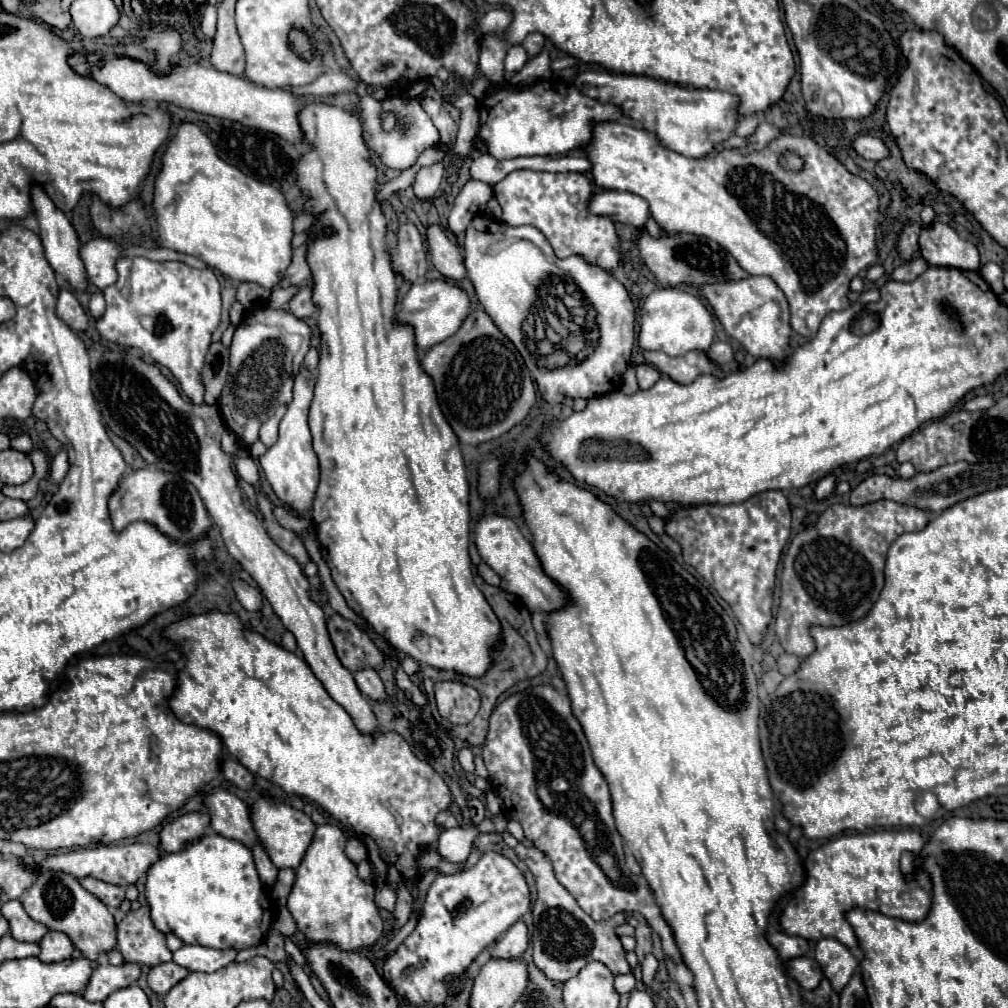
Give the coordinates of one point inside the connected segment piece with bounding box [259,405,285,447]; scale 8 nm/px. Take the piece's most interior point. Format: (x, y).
(268, 433)

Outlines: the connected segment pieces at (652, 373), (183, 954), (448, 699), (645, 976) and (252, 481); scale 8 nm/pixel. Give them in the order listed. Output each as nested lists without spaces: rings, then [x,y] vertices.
[[[639,363],[639,365],[635,365],[635,373],[637,373],[639,389],[653,387],[653,383],[657,383],[657,379],[661,377],[661,373],[651,363]]]
[[[183,945],[179,951],[173,953],[173,961],[189,971],[213,973],[229,965],[231,961],[235,961],[235,955],[237,955],[237,949],[233,947],[225,951],[217,951],[217,949],[209,949],[201,945]]]
[[[437,681],[435,701],[441,717],[455,725],[469,723],[481,707],[479,691],[461,681]]]
[[[653,954],[647,955],[645,957],[643,963],[641,964],[642,967],[642,982],[645,987],[649,987],[653,980],[654,975],[656,974],[659,966],[659,961]]]
[[[251,457],[235,459],[235,469],[237,469],[237,475],[241,479],[245,479],[249,485],[253,485],[253,487],[259,487],[261,485],[259,469],[257,469],[257,465],[255,465],[255,461]]]

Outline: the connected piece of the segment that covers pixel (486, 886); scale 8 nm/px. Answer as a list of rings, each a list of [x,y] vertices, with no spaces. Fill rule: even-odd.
[[[485,853],[479,863],[467,871],[453,875],[439,875],[427,891],[423,909],[419,913],[419,921],[413,933],[391,953],[383,963],[383,977],[389,981],[391,989],[413,1005],[443,1005],[449,997],[449,979],[463,975],[471,961],[501,933],[505,933],[519,917],[529,909],[529,887],[521,871],[499,853]]]

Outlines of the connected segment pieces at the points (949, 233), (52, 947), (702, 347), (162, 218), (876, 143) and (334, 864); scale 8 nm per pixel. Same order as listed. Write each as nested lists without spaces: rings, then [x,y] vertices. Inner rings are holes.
[[[931,223],[923,227],[921,237],[921,255],[929,265],[957,267],[957,269],[979,269],[977,247],[969,241],[963,241],[949,225]]]
[[[49,931],[41,941],[39,941],[39,947],[41,947],[41,955],[39,959],[43,963],[57,963],[61,959],[69,959],[71,953],[73,953],[73,943],[71,939],[65,935],[65,933],[55,933],[55,931]]]
[[[663,287],[655,289],[643,303],[641,311],[641,331],[639,331],[639,345],[645,351],[663,351],[669,357],[681,357],[689,351],[707,351],[715,337],[713,315],[701,303],[701,299],[683,289]]]
[[[181,121],[163,151],[161,171],[153,189],[153,211],[157,221],[157,247],[193,255],[231,279],[253,281],[273,289],[279,281],[277,273],[287,269],[291,263],[293,215],[283,193],[225,163],[217,155],[213,141],[195,123]]]
[[[859,135],[859,137],[853,139],[851,145],[853,145],[853,151],[857,155],[861,155],[863,159],[879,161],[879,159],[883,159],[883,157],[889,155],[889,151],[883,145],[883,141],[877,139],[877,137],[871,137],[871,135]]]
[[[317,825],[313,843],[295,869],[295,883],[287,897],[287,909],[307,941],[331,941],[349,951],[373,945],[383,931],[383,919],[373,899],[375,887],[357,877],[357,865],[345,855],[345,845],[347,837],[337,825]]]

